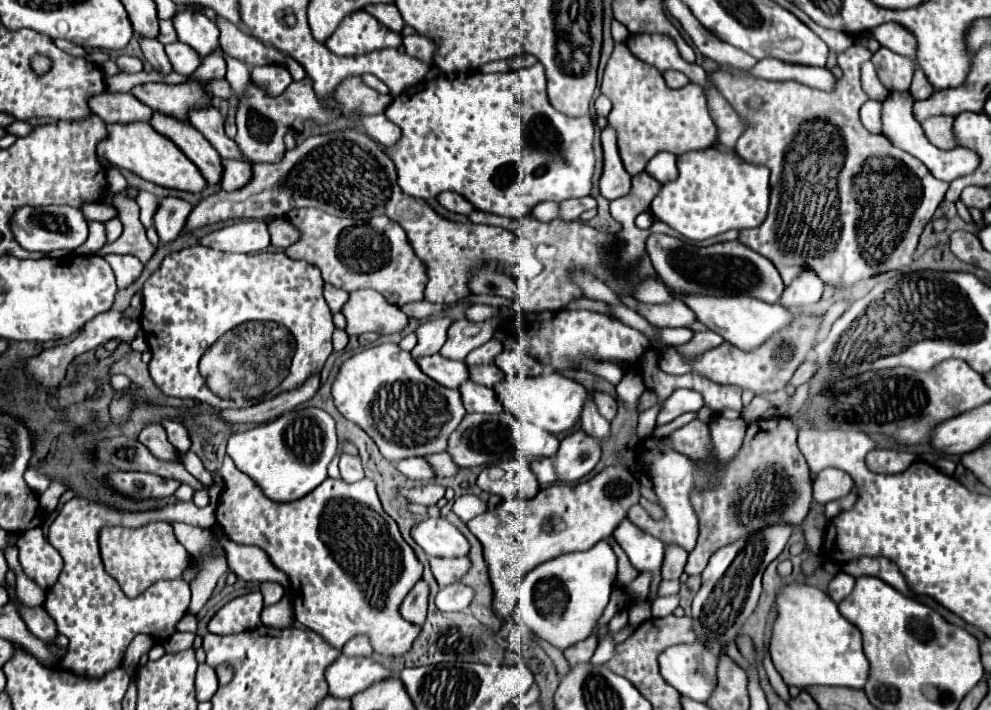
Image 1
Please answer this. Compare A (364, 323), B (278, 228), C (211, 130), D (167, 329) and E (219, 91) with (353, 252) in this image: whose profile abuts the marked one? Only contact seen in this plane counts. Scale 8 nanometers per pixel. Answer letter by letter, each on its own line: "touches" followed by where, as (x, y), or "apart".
A: touches (379, 293)
B: touches (296, 228)
C: apart
D: touches (306, 262)
E: apart

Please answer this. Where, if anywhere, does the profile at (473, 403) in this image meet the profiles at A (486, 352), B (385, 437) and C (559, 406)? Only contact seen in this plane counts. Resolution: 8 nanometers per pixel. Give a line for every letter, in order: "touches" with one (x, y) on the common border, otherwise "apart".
A: apart
B: touches (462, 401)
C: touches (497, 398)

